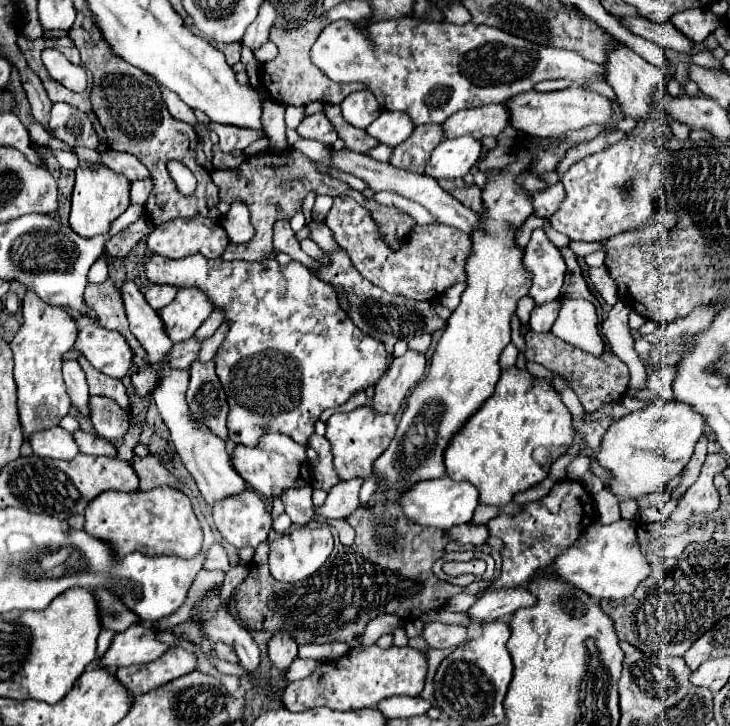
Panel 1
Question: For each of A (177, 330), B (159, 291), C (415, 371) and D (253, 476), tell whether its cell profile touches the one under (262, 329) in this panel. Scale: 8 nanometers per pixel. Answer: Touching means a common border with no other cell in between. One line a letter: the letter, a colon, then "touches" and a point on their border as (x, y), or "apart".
A: touches (203, 292)
B: touches (167, 284)
C: touches (385, 371)
D: touches (267, 433)

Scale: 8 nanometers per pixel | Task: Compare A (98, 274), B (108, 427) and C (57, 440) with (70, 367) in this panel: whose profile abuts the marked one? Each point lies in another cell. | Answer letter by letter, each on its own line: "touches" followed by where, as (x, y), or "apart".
A: apart
B: touches (88, 406)
C: apart

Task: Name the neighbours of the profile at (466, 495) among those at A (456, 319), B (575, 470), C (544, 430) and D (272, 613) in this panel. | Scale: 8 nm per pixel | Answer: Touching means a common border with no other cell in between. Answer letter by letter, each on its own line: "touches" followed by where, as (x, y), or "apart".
A: touches (420, 482)
B: apart
C: touches (466, 481)
D: touches (416, 522)

